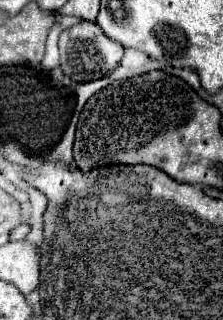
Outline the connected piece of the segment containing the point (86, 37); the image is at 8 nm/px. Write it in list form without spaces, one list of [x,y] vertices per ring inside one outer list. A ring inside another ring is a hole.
[[[81,20],[73,28],[63,30],[59,36],[59,50],[61,50],[63,74],[75,82],[89,82],[107,76],[123,56],[123,46],[111,40],[109,36],[105,36],[97,22],[89,22],[89,20]]]

